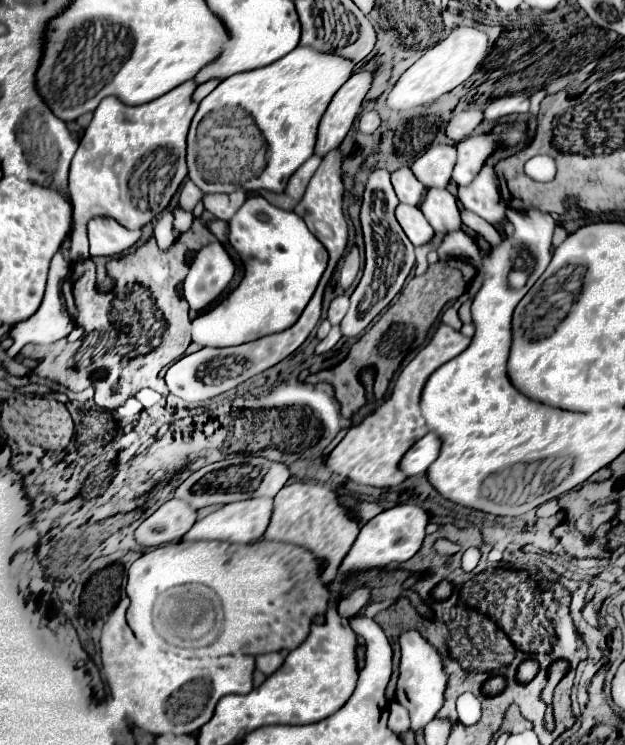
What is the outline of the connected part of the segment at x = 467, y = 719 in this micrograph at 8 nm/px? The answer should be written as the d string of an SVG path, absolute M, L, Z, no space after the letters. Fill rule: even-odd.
M465 692L457 700L457 714L459 714L461 724L473 726L481 718L481 702L471 692Z

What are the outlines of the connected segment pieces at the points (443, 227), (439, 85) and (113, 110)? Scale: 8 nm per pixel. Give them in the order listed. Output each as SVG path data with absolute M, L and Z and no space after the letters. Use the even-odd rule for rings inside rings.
M429 188L419 208L435 232L449 234L461 228L457 198L447 188Z
M459 26L451 30L451 34L445 40L429 48L409 70L405 70L405 74L399 78L399 82L391 90L387 98L387 106L393 110L409 110L415 106L435 102L439 96L451 92L459 84L469 80L469 76L485 60L487 50L489 50L489 40L485 32L471 26Z
M193 80L181 84L179 88L173 88L171 92L163 94L157 100L151 100L147 104L141 106L127 106L121 100L109 96L103 98L101 104L97 106L93 120L89 124L89 128L85 130L81 142L79 142L79 150L71 162L71 170L69 170L69 190L71 190L71 202L73 202L73 232L71 232L71 258L69 264L77 264L81 260L90 258L89 243L87 238L87 220L95 218L95 216L109 216L115 218L117 222L121 222L121 226L125 226L127 230L137 230L143 228L149 220L155 218L155 214L149 212L141 212L139 208L133 206L131 200L131 190L129 190L129 176L133 174L135 164L147 156L147 152L155 152L157 148L177 148L179 160L185 160L185 140L187 140L188 130L195 112L197 112L197 102L193 102L193 92L195 92L197 84Z

